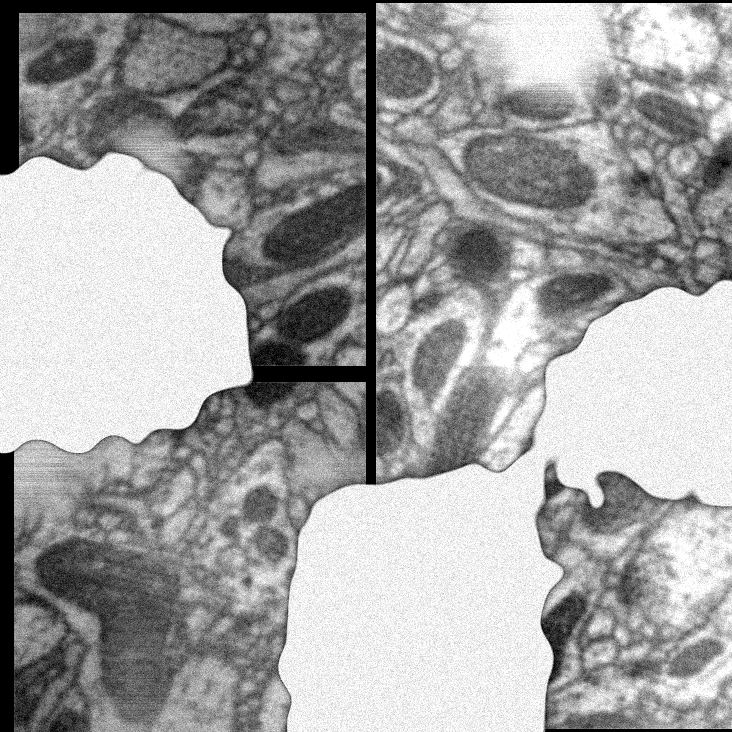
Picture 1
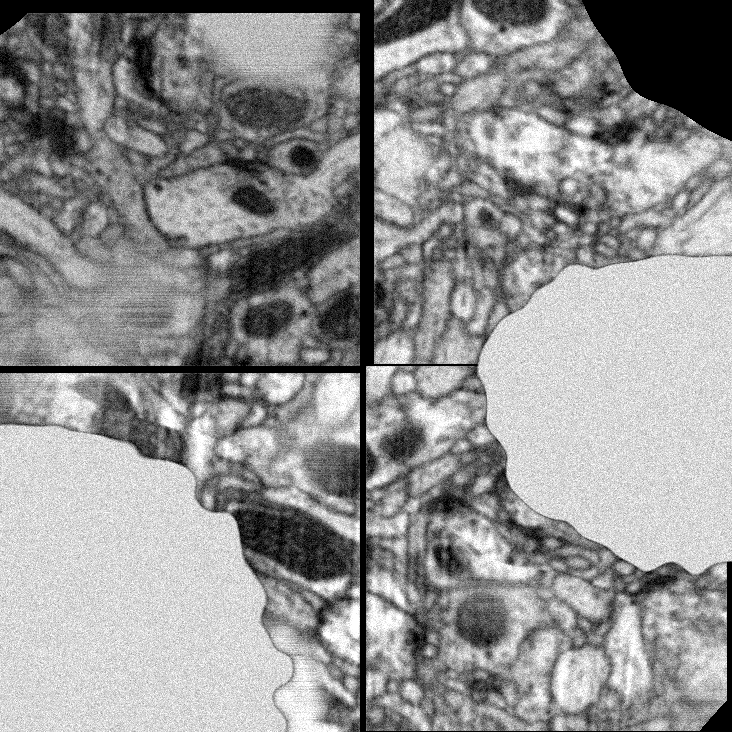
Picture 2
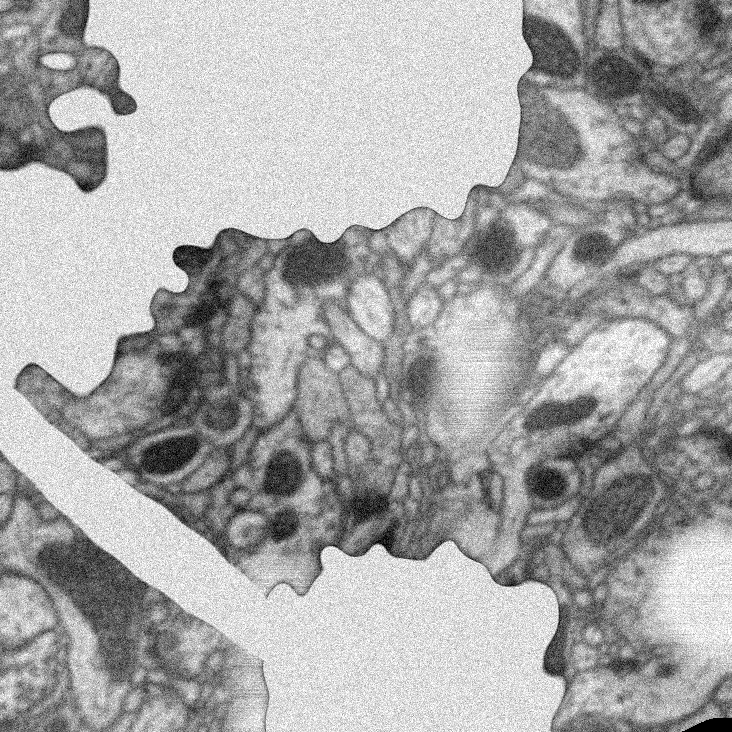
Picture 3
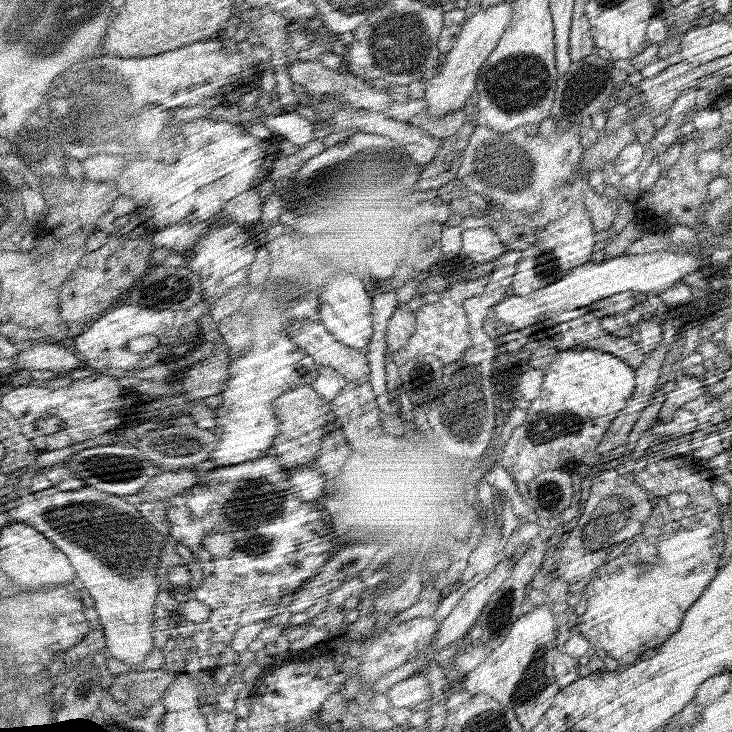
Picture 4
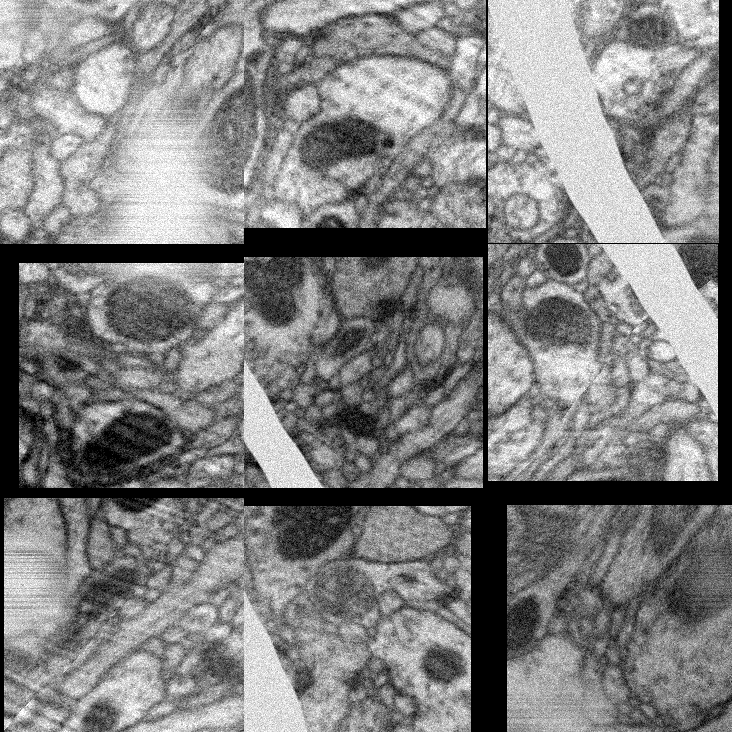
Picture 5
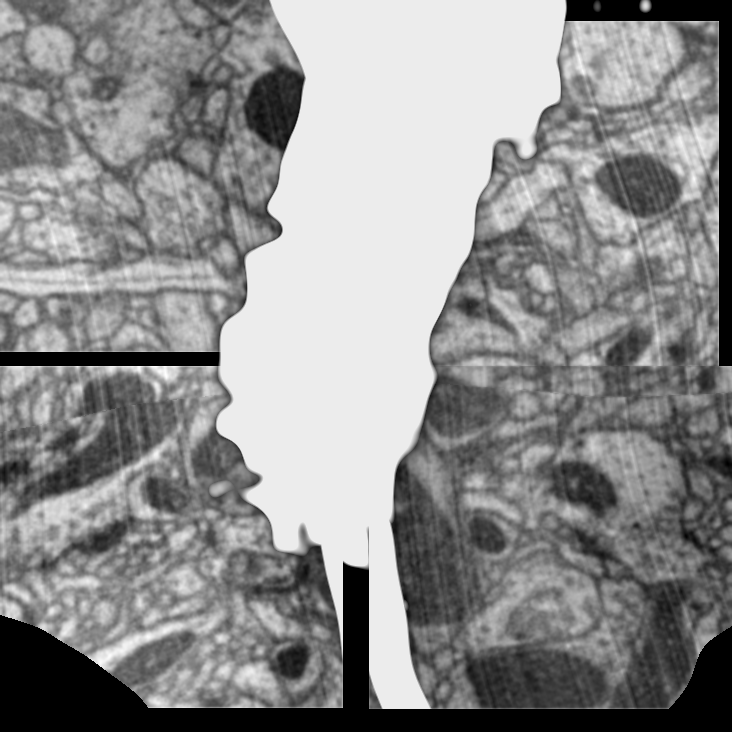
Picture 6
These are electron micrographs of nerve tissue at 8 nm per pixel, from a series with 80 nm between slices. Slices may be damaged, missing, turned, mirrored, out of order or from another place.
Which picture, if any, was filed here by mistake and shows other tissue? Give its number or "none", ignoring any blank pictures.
none

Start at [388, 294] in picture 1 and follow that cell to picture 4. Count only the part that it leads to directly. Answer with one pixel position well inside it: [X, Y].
[404, 323]

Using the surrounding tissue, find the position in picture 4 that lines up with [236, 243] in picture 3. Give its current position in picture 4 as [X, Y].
[219, 279]

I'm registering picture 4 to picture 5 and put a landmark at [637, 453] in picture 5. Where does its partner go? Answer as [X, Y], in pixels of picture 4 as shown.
[148, 716]

